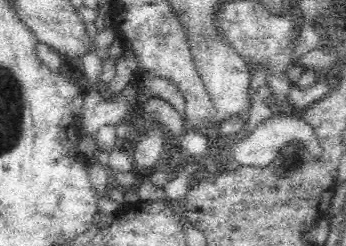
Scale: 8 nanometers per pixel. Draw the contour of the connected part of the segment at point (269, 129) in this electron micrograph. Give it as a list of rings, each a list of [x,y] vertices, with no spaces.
[[[276,111],[274,116],[260,122],[249,136],[232,137],[231,143],[227,144],[227,152],[234,166],[247,165],[256,170],[265,168],[273,162],[273,159],[280,154],[280,150],[289,144],[301,144],[305,146],[307,152],[313,159],[321,156],[321,142],[315,136],[315,132],[310,124],[307,124],[299,116],[292,116],[289,111]]]

